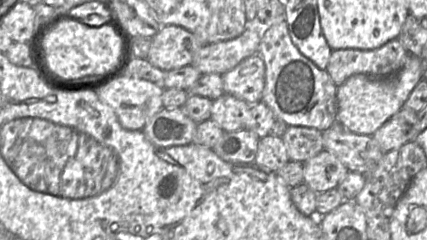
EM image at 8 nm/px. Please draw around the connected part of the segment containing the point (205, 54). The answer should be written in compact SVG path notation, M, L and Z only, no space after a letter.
M256 18L255 22L248 22L248 27L240 36L231 40L203 45L194 55L191 66L197 69L202 75L211 73L223 75L235 68L244 59L258 53L260 40L261 26L259 28Z

